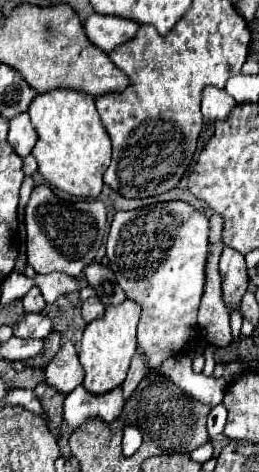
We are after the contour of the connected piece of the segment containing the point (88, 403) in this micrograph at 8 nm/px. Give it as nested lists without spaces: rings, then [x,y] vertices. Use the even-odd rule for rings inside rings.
[[[78,386],[66,396],[64,402],[64,422],[74,430],[88,418],[102,418],[108,424],[112,420],[118,420],[122,416],[122,410],[126,406],[126,398],[122,396],[122,388],[116,388],[112,392],[92,396],[84,386]]]

